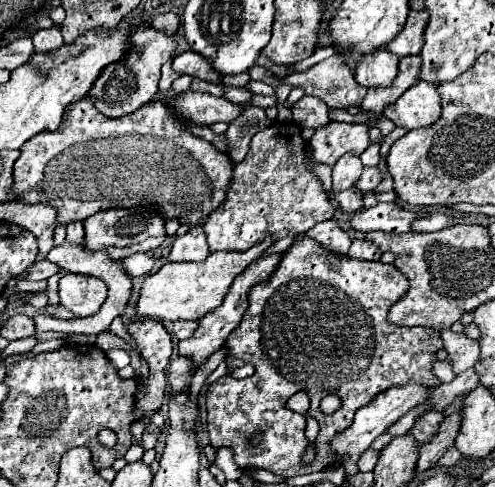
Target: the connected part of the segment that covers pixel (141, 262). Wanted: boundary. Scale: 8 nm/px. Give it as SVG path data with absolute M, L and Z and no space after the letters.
M136 253L124 259L124 267L132 277L148 275L154 269L154 257L148 253Z

